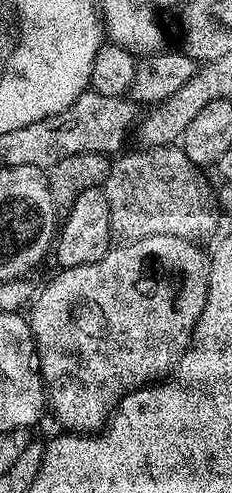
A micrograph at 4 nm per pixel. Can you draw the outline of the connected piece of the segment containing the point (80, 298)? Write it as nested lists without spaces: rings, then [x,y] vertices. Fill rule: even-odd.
[[[122,245],[112,246],[110,251],[101,257],[101,261],[93,261],[89,265],[64,267],[43,288],[38,288],[33,302],[30,304],[29,322],[35,338],[35,352],[39,355],[39,372],[43,374],[43,386],[47,389],[47,407],[59,418],[60,428],[71,433],[95,433],[110,420],[114,410],[131,391],[140,387],[154,385],[170,376],[181,361],[181,357],[191,346],[191,334],[195,332],[197,321],[201,317],[201,309],[205,309],[205,301],[209,293],[209,269],[211,261],[208,252],[199,254],[199,269],[193,269],[193,287],[175,287],[175,291],[161,291],[161,287],[129,287],[129,257]]]

